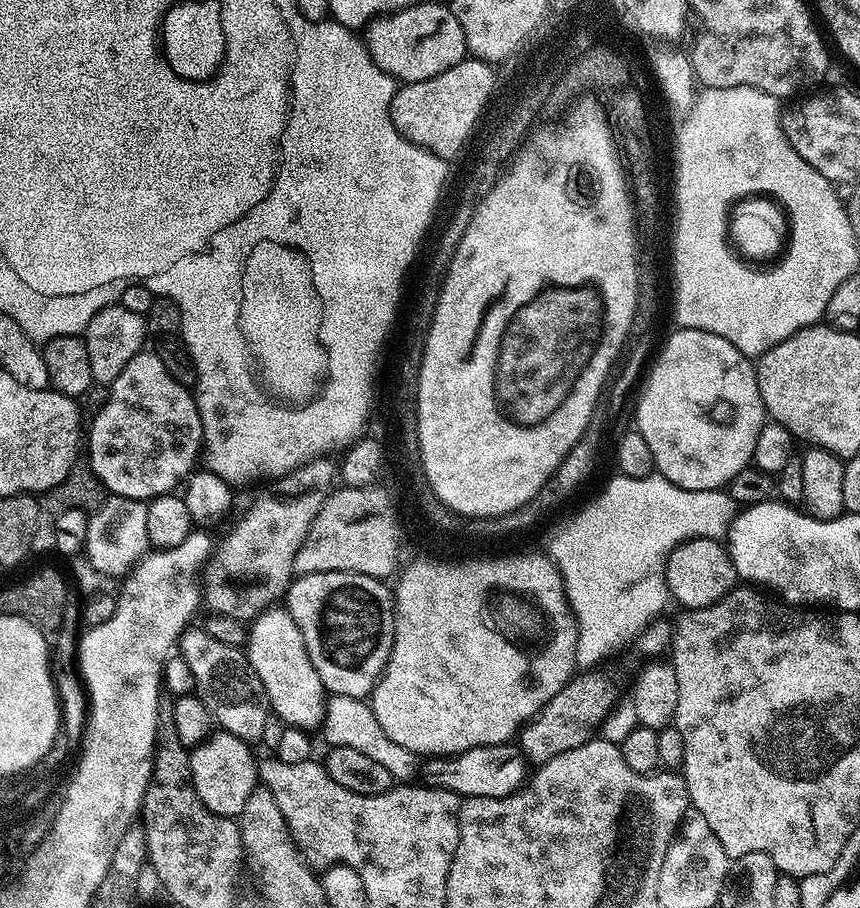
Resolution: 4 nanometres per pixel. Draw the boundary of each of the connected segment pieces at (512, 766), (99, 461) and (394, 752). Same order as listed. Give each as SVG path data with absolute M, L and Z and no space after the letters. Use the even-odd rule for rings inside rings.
M515 743L478 746L451 756L433 756L422 764L422 780L428 786L439 786L461 798L470 796L508 796L526 780L526 761Z
M141 350L130 358L130 362L126 362L126 366L122 366L122 374L118 374L116 381L108 388L108 399L99 405L97 412L100 413L93 418L92 429L86 432L86 460L111 495L145 502L156 496L166 496L179 489L197 467L196 455L201 455L204 431L196 397L170 378L166 366L162 366L162 358L158 358L155 351Z
M329 695L324 706L323 730L325 745L334 748L351 746L354 750L367 754L372 761L380 763L385 770L390 770L393 781L412 782L417 779L418 757L416 753L406 750L406 746L394 742L394 738L390 738L390 734L386 734L386 730L382 730L378 718L374 718L374 710L367 699L359 700L349 696Z

